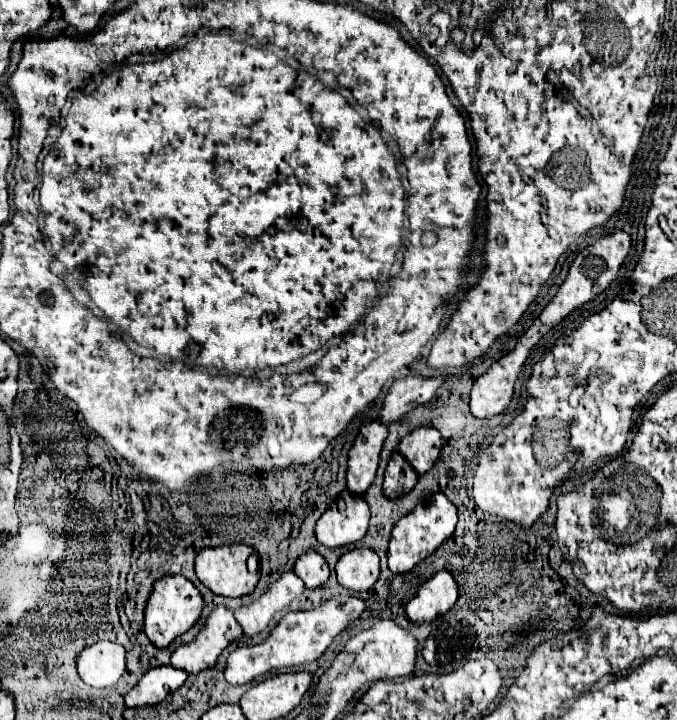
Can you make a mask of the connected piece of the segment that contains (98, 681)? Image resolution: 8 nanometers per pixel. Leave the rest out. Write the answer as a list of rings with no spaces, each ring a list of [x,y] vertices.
[[[98,641],[76,657],[80,679],[90,687],[110,687],[126,671],[126,651],[112,641]]]

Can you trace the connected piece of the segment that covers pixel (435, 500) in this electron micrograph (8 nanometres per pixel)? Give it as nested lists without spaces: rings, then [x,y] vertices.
[[[436,493],[428,501],[418,503],[408,515],[404,515],[404,519],[400,519],[400,523],[396,523],[396,527],[392,527],[392,537],[390,537],[390,545],[388,545],[390,571],[406,573],[418,561],[432,555],[454,533],[456,521],[458,521],[456,507],[444,493]]]

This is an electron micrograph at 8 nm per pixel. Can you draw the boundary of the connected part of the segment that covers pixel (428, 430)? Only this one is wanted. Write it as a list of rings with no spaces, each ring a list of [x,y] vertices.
[[[424,425],[424,427],[416,427],[412,433],[402,437],[398,449],[416,469],[416,473],[424,475],[438,459],[440,445],[442,445],[440,433],[434,427]]]

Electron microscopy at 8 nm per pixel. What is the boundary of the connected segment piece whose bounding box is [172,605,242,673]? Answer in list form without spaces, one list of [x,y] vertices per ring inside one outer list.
[[[220,605],[208,615],[204,629],[172,653],[172,667],[186,669],[186,673],[200,673],[206,667],[214,667],[218,655],[240,635],[242,627],[232,611]]]

